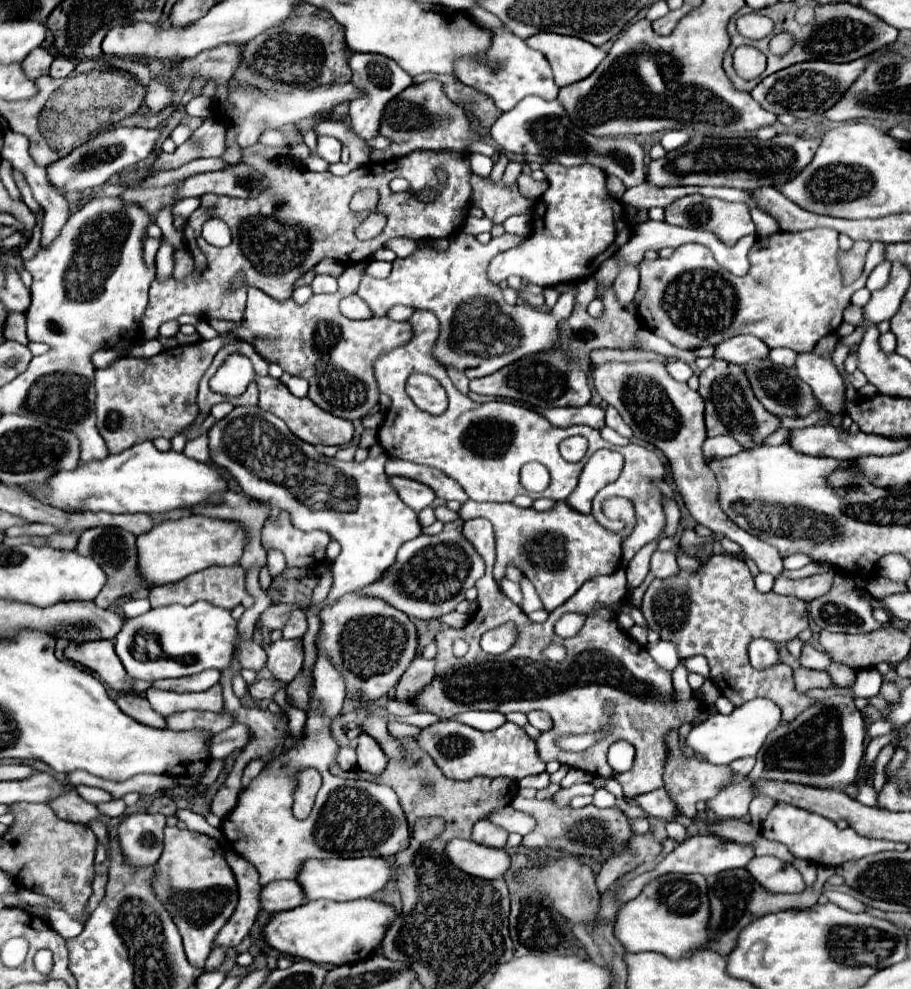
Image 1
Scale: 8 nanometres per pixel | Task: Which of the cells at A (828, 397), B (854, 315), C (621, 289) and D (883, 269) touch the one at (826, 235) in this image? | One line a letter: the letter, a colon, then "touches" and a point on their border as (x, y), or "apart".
A: touches (805, 352)
B: touches (844, 310)
C: touches (639, 277)
D: touches (871, 271)

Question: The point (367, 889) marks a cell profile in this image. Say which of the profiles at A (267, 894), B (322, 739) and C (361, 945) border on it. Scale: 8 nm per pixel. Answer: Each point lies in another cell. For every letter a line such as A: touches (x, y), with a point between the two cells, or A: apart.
A: touches (301, 889)
B: touches (338, 857)
C: touches (340, 901)

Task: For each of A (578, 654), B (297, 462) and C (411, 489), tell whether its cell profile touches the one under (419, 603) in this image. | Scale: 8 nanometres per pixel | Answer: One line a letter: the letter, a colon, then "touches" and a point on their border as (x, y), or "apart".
A: touches (476, 551)
B: touches (392, 564)
C: apart

